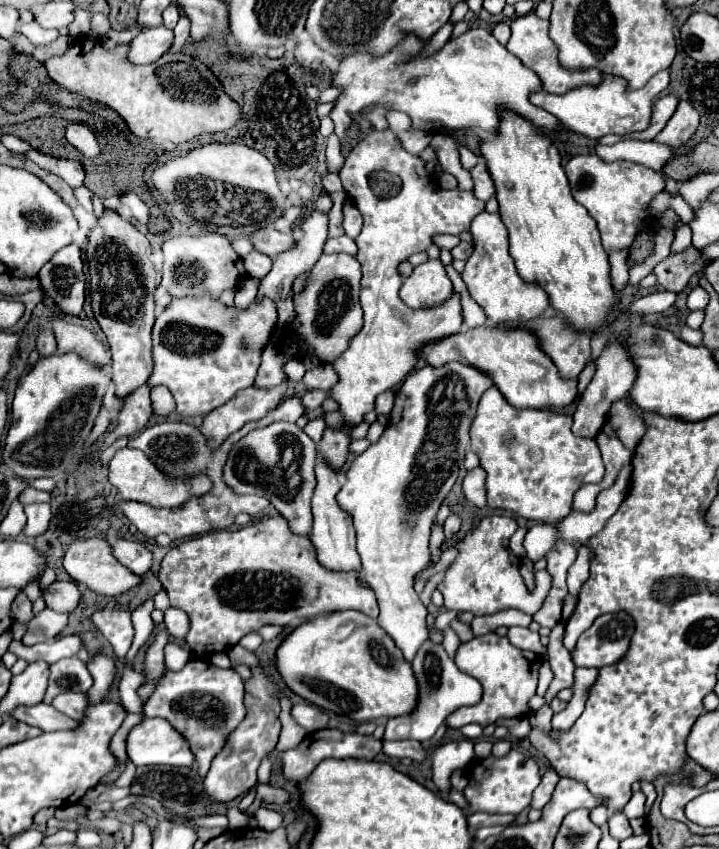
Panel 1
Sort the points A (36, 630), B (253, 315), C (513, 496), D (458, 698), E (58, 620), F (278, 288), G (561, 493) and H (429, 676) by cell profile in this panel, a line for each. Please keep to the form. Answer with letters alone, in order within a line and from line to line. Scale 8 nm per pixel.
A E
B
C G
D H
F

